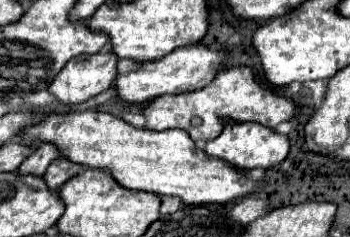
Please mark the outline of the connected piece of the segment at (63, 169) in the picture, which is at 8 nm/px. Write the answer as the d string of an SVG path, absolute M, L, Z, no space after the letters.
M56 158L48 170L44 172L44 180L46 180L46 186L50 190L56 190L60 188L66 180L70 180L72 176L76 176L78 172L82 170L82 166L70 166L70 162L62 162L62 158Z

